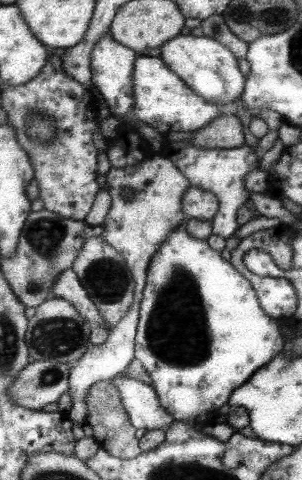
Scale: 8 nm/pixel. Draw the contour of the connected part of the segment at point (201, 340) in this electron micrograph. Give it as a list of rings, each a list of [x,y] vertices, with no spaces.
[[[176,228],[152,259],[139,318],[135,359],[152,376],[161,405],[176,420],[198,428],[220,420],[219,408],[229,402],[238,386],[286,348],[279,319],[266,314],[249,279],[210,248],[206,239],[193,238],[185,229]]]

